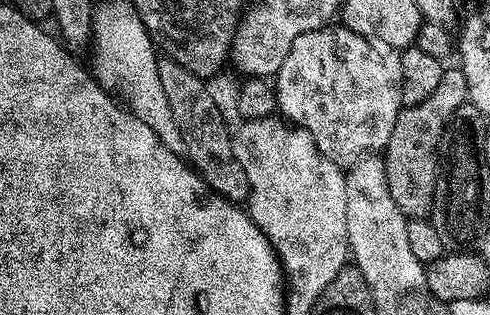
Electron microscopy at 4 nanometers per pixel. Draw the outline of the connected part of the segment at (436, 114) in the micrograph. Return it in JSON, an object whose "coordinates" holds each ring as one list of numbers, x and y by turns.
{"coordinates":[[450,65,443,70,436,90,429,97,424,97,424,101,411,107,403,106,402,112,396,117,384,158,388,193,392,193,392,201,400,205,407,220,426,219,429,216,434,205,434,191,438,188,442,134,450,124,452,113,456,113,456,109,460,109,460,105,467,103,469,98,468,81,461,66]]}

